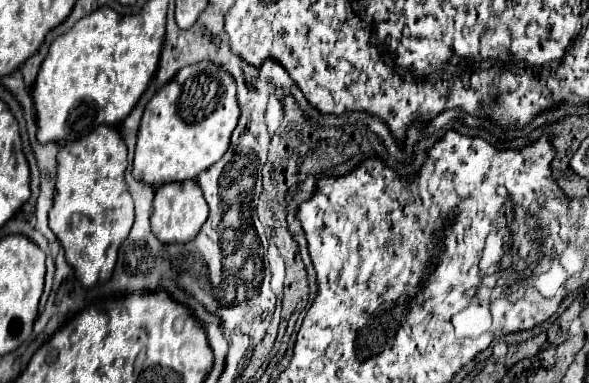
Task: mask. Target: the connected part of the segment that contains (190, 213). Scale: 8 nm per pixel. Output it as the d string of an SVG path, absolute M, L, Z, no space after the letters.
M194 180L170 182L170 184L164 184L156 190L150 222L152 222L152 234L160 242L164 242L164 244L174 244L174 242L182 244L182 242L192 240L200 232L206 218L208 218L208 204L202 196L200 186Z

